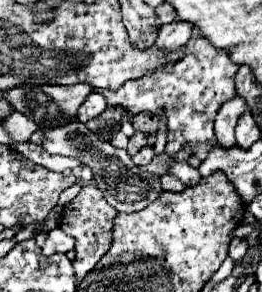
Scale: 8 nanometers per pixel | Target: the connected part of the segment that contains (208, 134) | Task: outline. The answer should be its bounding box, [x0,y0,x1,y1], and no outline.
[102,27,240,161]

